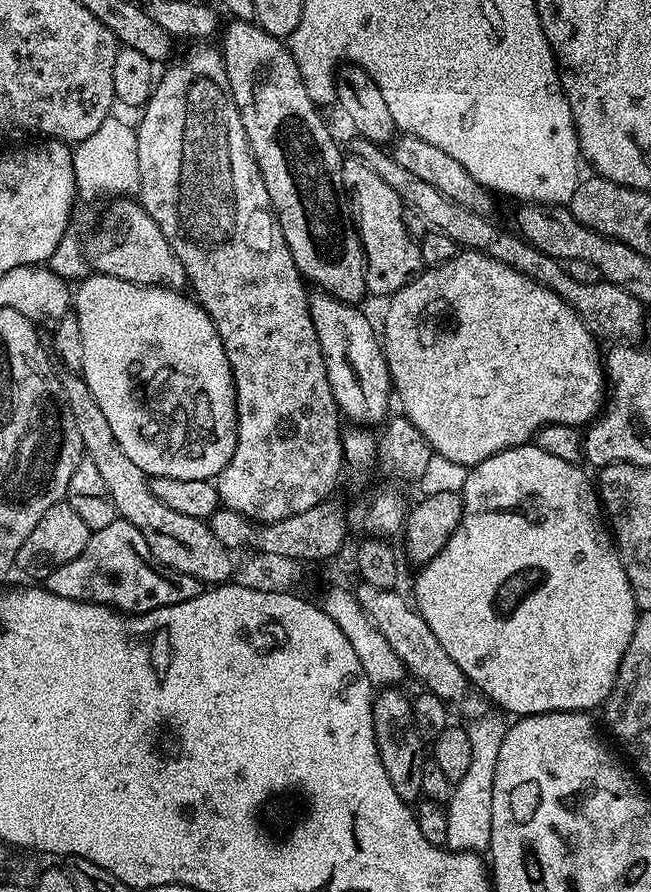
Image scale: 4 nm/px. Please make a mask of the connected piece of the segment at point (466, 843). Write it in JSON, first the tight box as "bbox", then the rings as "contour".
{"bbox":[446,714,506,854],"contour":[[[481,714],[467,725],[472,761],[465,776],[455,781],[452,797],[446,801],[448,809],[447,847],[453,852],[484,854],[490,848],[494,774],[496,773],[496,767],[492,765],[492,744],[497,744],[499,748],[502,746],[506,724],[503,724],[498,717],[488,715]]]}

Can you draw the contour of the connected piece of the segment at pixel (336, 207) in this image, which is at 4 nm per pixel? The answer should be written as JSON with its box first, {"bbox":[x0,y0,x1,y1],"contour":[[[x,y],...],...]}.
{"bbox":[222,20,366,302],"contour":[[[232,20],[229,25],[229,28],[227,25],[222,32],[222,37],[224,36],[222,55],[224,57],[224,69],[228,75],[226,87],[232,93],[232,100],[236,104],[236,109],[240,111],[242,126],[248,139],[248,145],[254,154],[256,165],[260,167],[260,173],[262,174],[264,185],[268,191],[268,197],[272,203],[272,211],[280,224],[286,246],[290,250],[290,254],[296,263],[296,269],[300,271],[301,276],[304,277],[309,285],[317,284],[315,287],[319,291],[328,293],[335,300],[356,302],[356,299],[362,294],[365,295],[366,292],[364,287],[364,248],[360,245],[360,235],[356,232],[354,217],[350,211],[350,201],[344,186],[344,160],[342,159],[342,155],[340,156],[340,148],[332,141],[332,136],[328,133],[328,128],[324,125],[323,118],[316,113],[319,112],[317,105],[313,104],[310,94],[306,94],[306,86],[298,74],[298,66],[294,62],[291,51],[286,47],[285,41],[264,32],[255,22]]]}

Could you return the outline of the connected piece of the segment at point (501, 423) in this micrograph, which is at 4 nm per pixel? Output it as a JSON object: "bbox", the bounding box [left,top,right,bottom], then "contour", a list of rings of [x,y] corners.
{"bbox":[382,250,606,466],"contour":[[[471,250],[457,251],[456,257],[445,264],[437,264],[421,271],[402,290],[398,290],[387,301],[388,313],[384,316],[382,328],[382,347],[384,359],[388,361],[388,375],[392,378],[395,395],[400,395],[403,415],[408,417],[426,438],[433,453],[452,464],[475,466],[494,454],[508,448],[527,445],[540,429],[547,424],[587,425],[596,419],[606,396],[606,368],[602,363],[602,348],[596,345],[592,337],[593,329],[585,324],[584,319],[569,306],[565,300],[550,289],[542,287],[536,280],[531,280],[517,268],[496,260],[484,252]]]}

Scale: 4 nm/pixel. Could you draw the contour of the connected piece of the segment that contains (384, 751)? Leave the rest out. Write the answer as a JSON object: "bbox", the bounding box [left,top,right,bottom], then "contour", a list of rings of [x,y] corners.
{"bbox":[372,688,426,803],"contour":[[[386,688],[377,693],[372,703],[372,725],[375,732],[375,744],[379,750],[379,758],[386,769],[386,776],[394,787],[394,792],[403,801],[415,803],[422,795],[422,770],[426,759],[426,750],[422,748],[423,737],[416,728],[413,718],[412,703],[409,697]]]}

